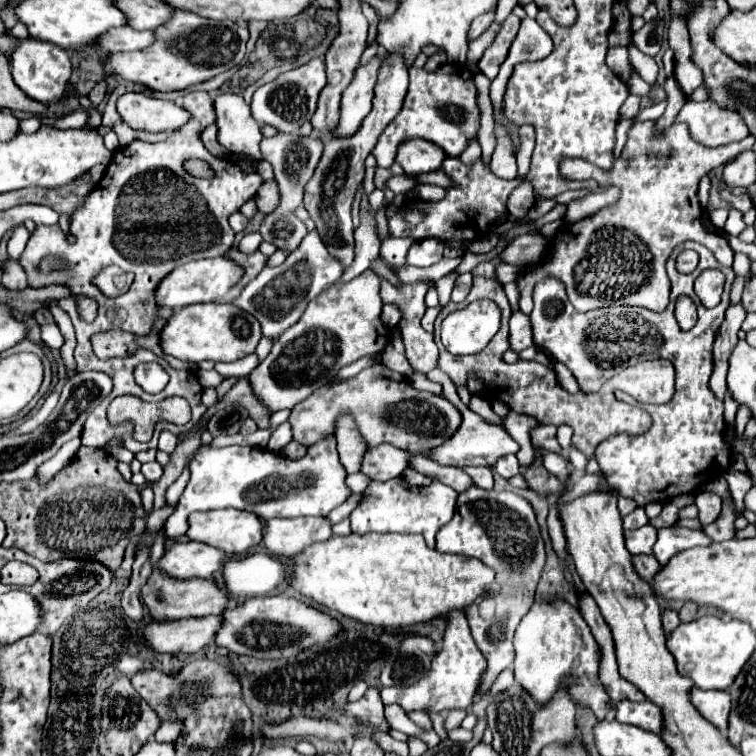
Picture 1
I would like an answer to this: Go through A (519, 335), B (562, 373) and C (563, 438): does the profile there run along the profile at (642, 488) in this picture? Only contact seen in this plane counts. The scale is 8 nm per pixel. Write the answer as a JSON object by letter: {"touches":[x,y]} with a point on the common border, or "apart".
{"A":{"touches":[531,329]},"B":{"touches":[571,373]},"C":"apart"}

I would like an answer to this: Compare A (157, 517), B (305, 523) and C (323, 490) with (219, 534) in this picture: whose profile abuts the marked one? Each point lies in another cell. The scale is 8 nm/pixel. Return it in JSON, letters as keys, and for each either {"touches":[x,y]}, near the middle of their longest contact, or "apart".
{"A":"apart","B":{"touches":[262,531]},"C":{"touches":[222,508]}}

